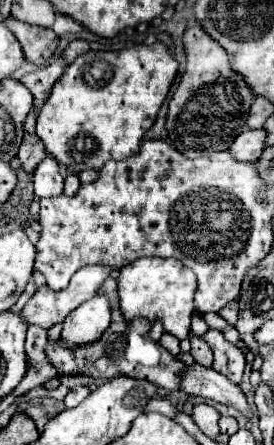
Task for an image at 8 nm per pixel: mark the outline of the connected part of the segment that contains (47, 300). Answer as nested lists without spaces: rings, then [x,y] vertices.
[[[96,263],[96,265],[86,265],[82,267],[70,281],[70,285],[62,291],[50,291],[46,285],[40,287],[32,297],[30,301],[26,303],[26,307],[22,309],[22,317],[28,325],[40,325],[44,329],[50,329],[52,325],[56,323],[62,323],[66,319],[66,315],[70,311],[74,311],[78,305],[82,305],[86,299],[94,297],[98,293],[98,289],[102,287],[102,283],[112,275],[112,271],[116,271],[114,267],[110,265],[104,265],[104,263]]]

